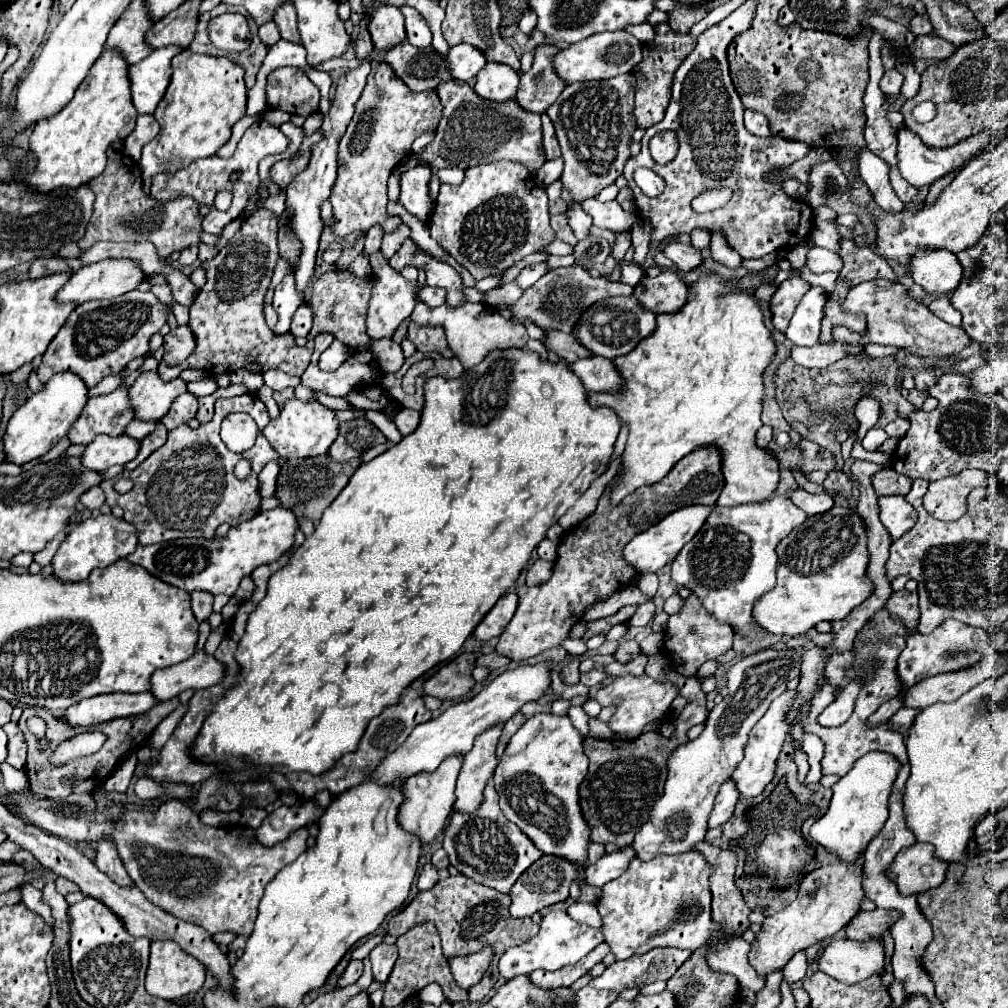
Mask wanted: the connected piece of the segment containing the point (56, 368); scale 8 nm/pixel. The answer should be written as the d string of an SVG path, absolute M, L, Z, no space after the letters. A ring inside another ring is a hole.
M132 290L110 300L92 300L74 308L58 336L50 342L36 374L42 384L58 372L74 372L94 388L104 376L120 374L134 358L150 352L150 338L166 324L166 304L152 292Z

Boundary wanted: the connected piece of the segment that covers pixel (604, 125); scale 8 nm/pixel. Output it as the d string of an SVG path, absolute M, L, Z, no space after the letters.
M632 74L600 82L576 82L566 86L560 98L550 106L548 116L556 128L564 158L560 180L572 192L574 202L594 198L622 174L622 168L630 158L630 142L636 130L632 114L634 88L636 80Z

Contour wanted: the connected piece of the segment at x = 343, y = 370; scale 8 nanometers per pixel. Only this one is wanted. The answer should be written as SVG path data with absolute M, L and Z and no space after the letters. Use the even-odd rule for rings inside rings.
M320 333L314 338L314 352L311 356L311 361L310 364L308 364L308 368L306 368L306 372L302 374L302 384L304 384L306 388L320 390L320 392L324 392L324 394L328 394L328 396L346 396L346 394L348 394L352 388L356 388L356 386L376 384L376 386L380 386L390 398L394 398L400 406L412 408L412 410L422 410L422 408L424 408L424 392L416 392L414 396L408 396L408 394L402 390L402 386L400 386L400 380L402 380L402 376L408 372L408 368L410 368L414 362L426 358L422 352L416 352L412 358L408 358L408 360L404 362L404 366L402 366L396 374L378 372L378 366L376 366L376 362L374 362L372 352L360 352L360 354L358 354L358 352L352 352L352 354L348 356L348 360L346 360L338 370L334 370L334 372L322 372L318 367L319 353L323 352L325 343L331 343L333 339L334 337L328 333Z

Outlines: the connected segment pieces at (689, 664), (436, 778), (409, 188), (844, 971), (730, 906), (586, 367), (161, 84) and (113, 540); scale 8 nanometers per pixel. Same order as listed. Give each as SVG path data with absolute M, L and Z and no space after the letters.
M690 594L688 600L684 602L684 608L678 614L670 616L670 628L664 634L664 650L670 656L668 668L676 670L686 678L698 678L698 668L706 660L714 660L726 650L730 650L732 640L734 640L732 628L728 624L722 624L720 620L714 620L714 616L710 616L706 608L702 608L698 596Z
M450 756L446 758L438 770L434 772L420 772L412 778L406 780L404 788L402 788L402 804L398 806L398 824L410 832L412 836L418 836L422 844L428 844L434 840L434 836L438 832L444 830L446 826L446 820L452 812L452 806L454 806L454 784L456 784L456 778L458 778L458 772L460 772L460 766L462 766L462 756Z
M420 164L414 166L410 170L406 170L402 174L402 182L400 182L400 202L402 206L414 214L416 218L420 218L422 222L428 222L432 212L434 212L434 200L430 198L430 182L432 170L428 164Z
M832 938L818 956L820 972L844 984L856 984L884 970L884 946L878 940L854 942Z
M708 842L696 844L694 852L706 856L706 862L712 866L710 890L712 890L712 916L724 930L742 934L750 922L750 908L746 906L738 886L734 884L736 870L736 852L720 850Z
M602 356L576 360L568 364L568 368L572 370L572 374L578 376L578 380L588 392L610 392L610 390L618 390L622 384L622 378L614 368L612 360Z
M176 46L152 50L142 62L128 68L132 102L138 114L152 114L162 100L170 80L170 60L180 52Z
M114 514L90 516L88 520L80 522L76 530L70 532L62 542L62 546L58 548L52 560L54 576L58 576L60 580L72 580L72 582L86 580L94 568L106 568L116 560L130 556L136 550L136 546L138 546L138 532L130 522L116 518Z

